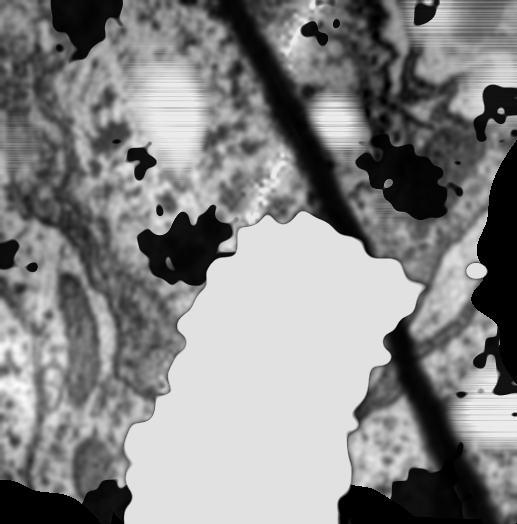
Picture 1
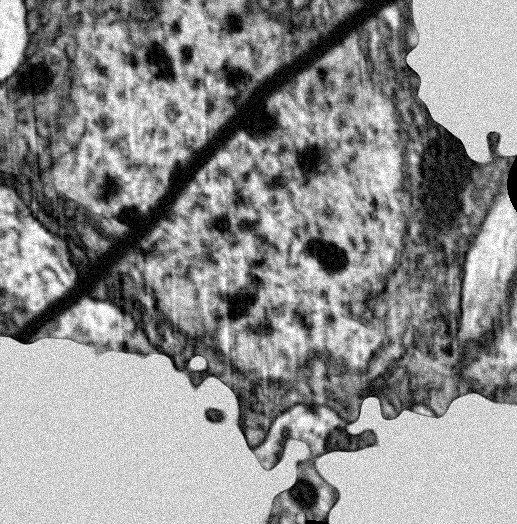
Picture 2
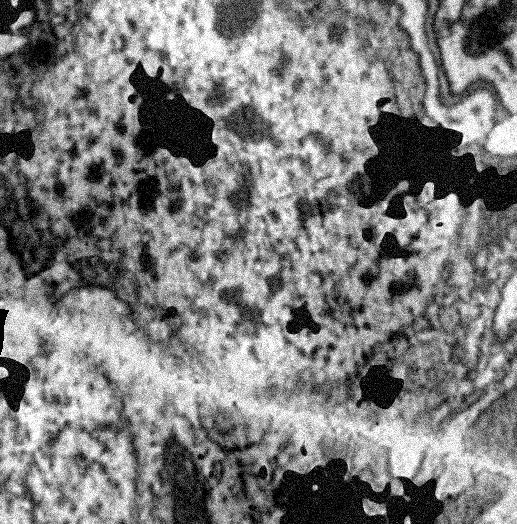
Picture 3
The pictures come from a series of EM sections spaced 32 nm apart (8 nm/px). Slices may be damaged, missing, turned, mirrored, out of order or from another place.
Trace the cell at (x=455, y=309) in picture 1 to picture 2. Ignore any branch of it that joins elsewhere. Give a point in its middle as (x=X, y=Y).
(x=491, y=262)

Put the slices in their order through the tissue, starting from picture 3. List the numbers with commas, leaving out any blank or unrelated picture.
3, 2, 1

